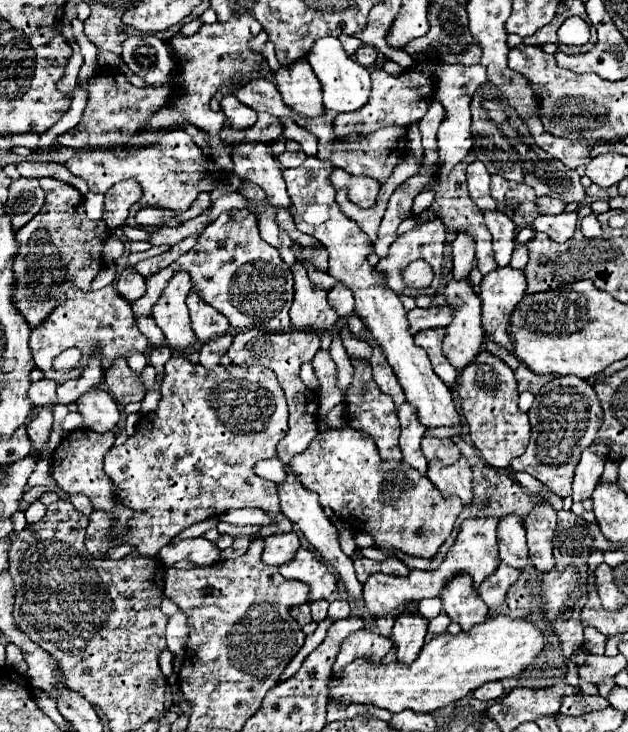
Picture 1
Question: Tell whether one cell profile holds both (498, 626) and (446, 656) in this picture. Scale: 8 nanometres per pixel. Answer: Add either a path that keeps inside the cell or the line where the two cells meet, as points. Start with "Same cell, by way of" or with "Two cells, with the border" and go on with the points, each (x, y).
Same cell, by way of (466, 660)

